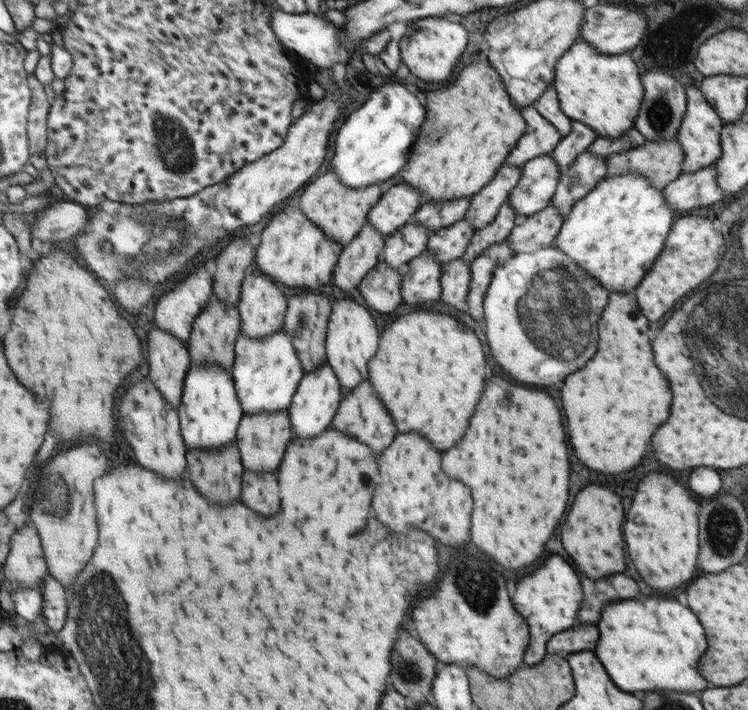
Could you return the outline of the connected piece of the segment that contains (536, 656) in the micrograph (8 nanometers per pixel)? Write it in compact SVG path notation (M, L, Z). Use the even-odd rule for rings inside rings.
M554 554L544 560L542 566L536 568L532 574L518 580L514 596L515 607L520 608L520 612L528 616L528 624L532 624L532 648L528 648L528 660L524 662L528 666L542 663L548 653L546 645L550 637L580 624L578 614L583 600L578 576L562 556Z

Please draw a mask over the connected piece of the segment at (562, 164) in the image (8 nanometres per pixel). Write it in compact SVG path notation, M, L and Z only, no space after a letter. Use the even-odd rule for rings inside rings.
M578 121L571 122L571 131L561 137L551 155L558 163L559 171L564 172L596 140L597 132Z

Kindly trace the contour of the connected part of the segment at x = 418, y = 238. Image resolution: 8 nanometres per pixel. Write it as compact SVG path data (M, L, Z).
M411 220L385 238L381 260L393 269L404 270L415 256L428 250L429 228Z

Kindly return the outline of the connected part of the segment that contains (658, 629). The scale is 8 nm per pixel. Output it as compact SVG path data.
M642 598L642 600L618 600L608 606L604 605L601 619L597 622L599 639L593 652L598 655L604 668L611 676L612 682L624 692L632 693L638 691L678 691L692 692L711 688L694 666L698 664L700 656L706 650L706 638L704 628L700 626L696 614L682 606L676 598Z

